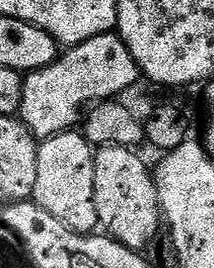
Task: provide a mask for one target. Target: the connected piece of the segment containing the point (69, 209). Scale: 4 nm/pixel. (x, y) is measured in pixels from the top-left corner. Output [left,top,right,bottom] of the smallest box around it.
[33,130,99,234]

